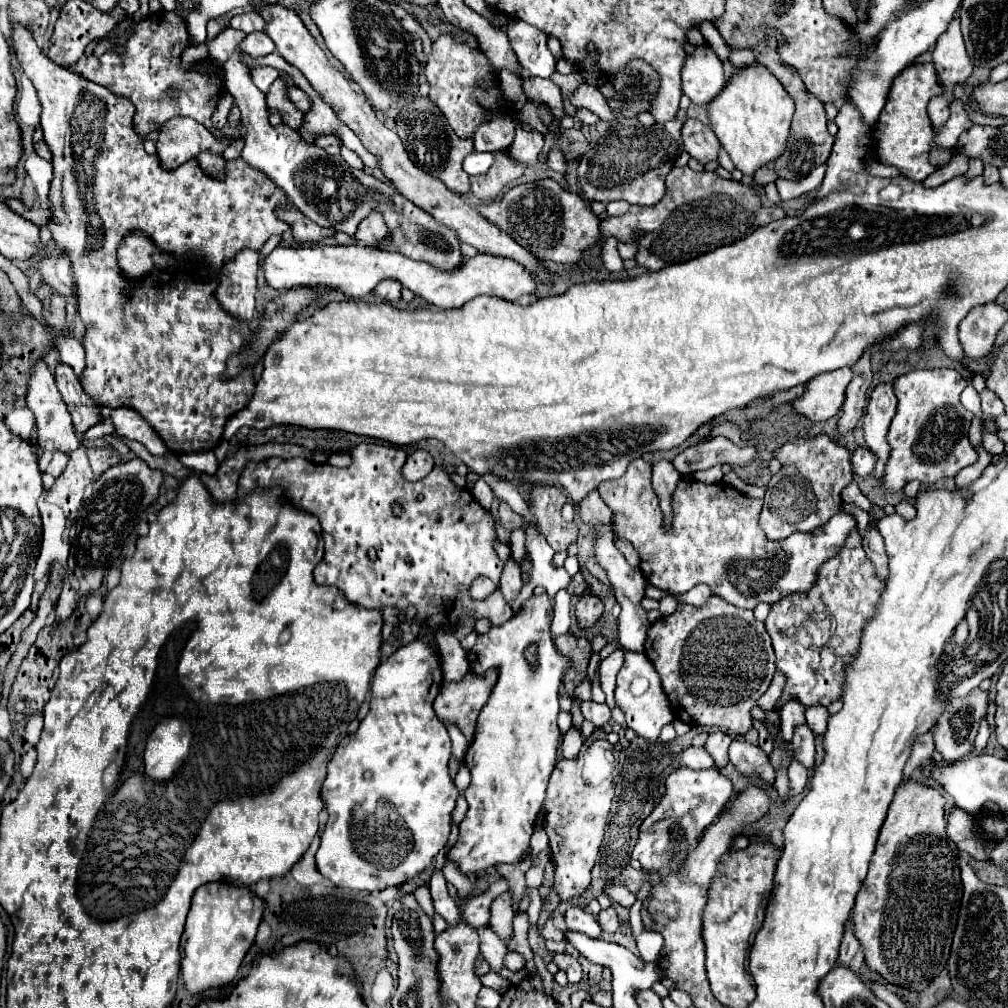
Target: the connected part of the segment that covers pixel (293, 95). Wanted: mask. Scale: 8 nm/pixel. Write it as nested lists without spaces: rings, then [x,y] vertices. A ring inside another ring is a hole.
[[[291,86],[289,90],[289,98],[291,98],[291,102],[299,108],[299,110],[303,110],[303,112],[309,112],[311,110],[311,104],[313,104],[313,100],[301,90],[301,88],[297,88],[297,86]]]

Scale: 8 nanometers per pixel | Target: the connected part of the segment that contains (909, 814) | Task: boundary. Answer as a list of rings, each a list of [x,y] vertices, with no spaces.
[[[905,782],[897,788],[889,806],[887,818],[881,826],[875,854],[857,904],[853,908],[855,936],[863,948],[869,970],[883,976],[889,984],[921,992],[947,966],[951,938],[957,924],[961,904],[961,872],[959,850],[945,832],[945,798],[939,790],[927,788],[919,782]]]

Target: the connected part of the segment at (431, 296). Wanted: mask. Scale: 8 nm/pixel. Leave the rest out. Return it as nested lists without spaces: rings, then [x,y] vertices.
[[[359,244],[351,246],[277,246],[271,254],[263,258],[263,272],[265,280],[275,290],[289,290],[295,286],[319,286],[319,288],[335,288],[349,298],[365,298],[373,292],[373,288],[385,280],[393,278],[399,280],[405,288],[435,304],[437,308],[461,308],[475,296],[489,294],[509,302],[515,302],[523,294],[533,294],[537,290],[535,276],[529,274],[519,262],[501,256],[477,254],[469,258],[457,272],[441,272],[425,262],[417,262],[405,258],[395,250],[383,248],[367,248]]]

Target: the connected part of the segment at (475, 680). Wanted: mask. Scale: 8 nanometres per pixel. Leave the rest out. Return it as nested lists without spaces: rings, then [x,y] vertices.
[[[469,670],[459,682],[443,682],[435,700],[439,720],[445,724],[457,724],[471,742],[475,722],[483,704],[487,704],[495,682],[497,670],[487,670],[485,674],[475,674]]]

